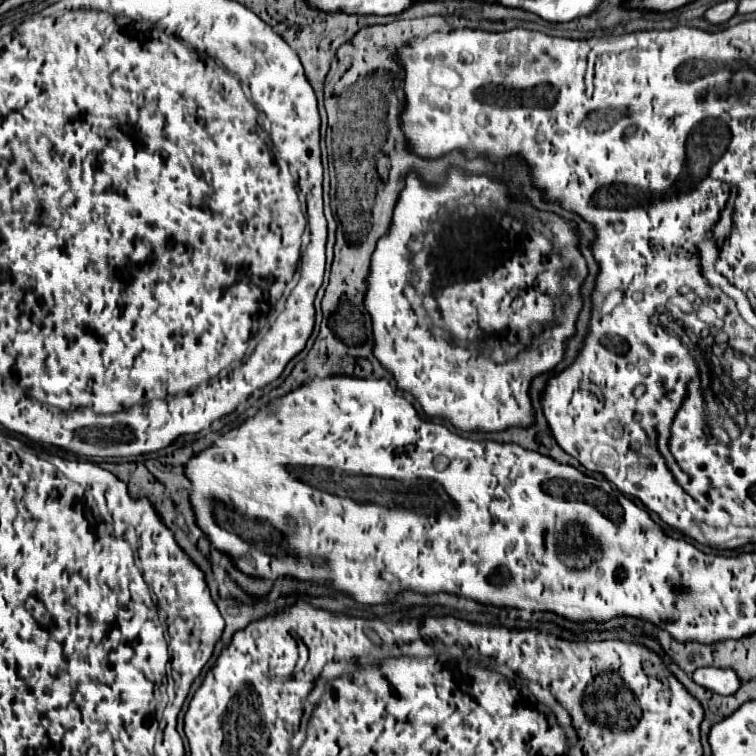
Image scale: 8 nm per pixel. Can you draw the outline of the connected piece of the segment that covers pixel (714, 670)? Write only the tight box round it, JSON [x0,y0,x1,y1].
[692,667,740,695]

